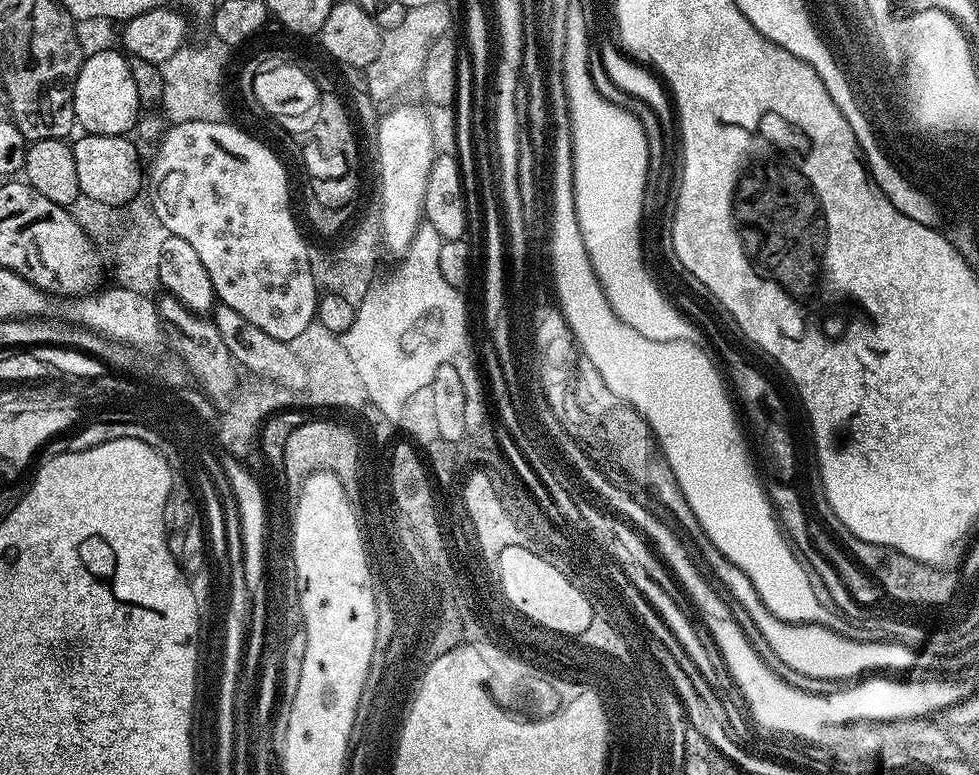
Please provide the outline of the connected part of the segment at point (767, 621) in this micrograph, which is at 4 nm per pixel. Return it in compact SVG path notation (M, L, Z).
M588 358L581 359L576 365L576 397L583 419L586 418L600 427L601 434L606 436L625 474L634 483L641 484L696 539L701 558L712 567L712 572L716 575L715 583L731 600L740 603L742 610L746 610L750 622L754 622L754 626L758 626L762 633L762 638L766 638L766 646L771 655L777 656L783 664L790 666L790 670L798 670L798 674L806 674L810 678L852 682L865 674L911 673L908 671L918 657L918 652L914 649L886 641L851 640L840 636L834 629L823 628L821 624L791 624L775 616L762 602L758 590L754 590L754 582L750 582L750 578L746 578L746 574L742 574L738 566L731 564L702 530L690 502L686 502L686 494L682 494L682 486L678 486L678 478L674 478L674 470L670 470L670 462L666 462L652 428L628 403L618 398L618 394L614 394L610 386L606 386L606 378L598 374L594 362Z

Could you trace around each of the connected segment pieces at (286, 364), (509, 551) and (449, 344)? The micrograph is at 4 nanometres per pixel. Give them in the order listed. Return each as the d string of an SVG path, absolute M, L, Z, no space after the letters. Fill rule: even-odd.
M219 303L212 312L212 321L215 328L220 332L222 341L225 343L236 364L245 371L264 379L280 388L289 388L297 394L303 393L310 383L309 366L297 357L287 341L276 339L252 322L247 321L230 306Z
M509 546L502 550L496 561L502 570L504 588L508 588L508 597L516 600L516 605L524 608L527 616L536 616L536 620L552 624L552 628L562 630L567 638L579 637L580 632L586 630L591 618L590 602L586 602L570 578L562 574L562 570L550 566L545 559L538 558L520 546Z
M421 230L416 233L414 239L407 250L403 253L401 262L396 273L389 278L388 284L373 287L368 291L365 298L355 309L353 325L339 337L340 347L343 355L346 357L347 363L350 365L351 371L362 378L362 383L366 386L366 391L373 392L371 397L378 408L387 413L393 411L392 403L403 401L406 394L413 393L414 390L419 390L426 382L431 382L430 374L437 374L442 366L452 366L458 372L468 372L468 352L474 348L473 341L468 340L468 308L464 305L464 292L461 289L450 286L450 282L446 282L446 278L442 278L442 270L438 270L438 250L441 246L440 235L431 230Z

